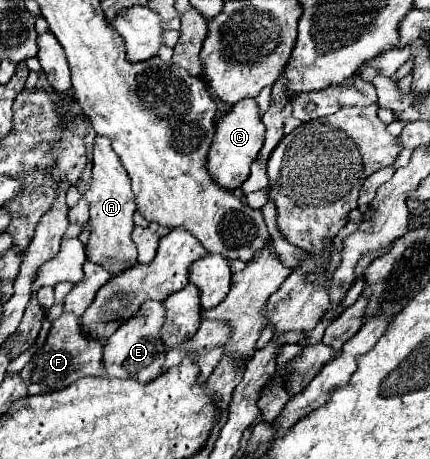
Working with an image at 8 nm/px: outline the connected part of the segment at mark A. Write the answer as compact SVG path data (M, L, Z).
M103 136L95 138L95 150L93 150L93 170L91 170L91 186L83 194L83 198L89 204L89 244L87 244L87 260L103 266L113 276L123 274L129 266L135 266L137 262L137 248L131 240L133 232L133 214L135 214L135 202L131 192L129 176L115 152L111 152L111 142Z

